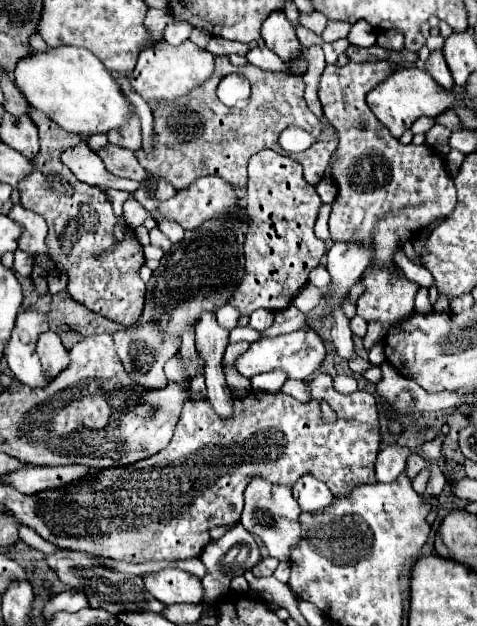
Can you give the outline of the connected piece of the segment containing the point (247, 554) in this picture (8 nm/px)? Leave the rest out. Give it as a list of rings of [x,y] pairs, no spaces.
[[[236,524],[236,528],[228,530],[222,538],[212,540],[206,546],[204,554],[200,556],[200,560],[208,568],[208,574],[202,580],[202,586],[204,586],[204,602],[208,602],[208,604],[218,602],[224,594],[228,594],[230,580],[234,576],[242,576],[246,570],[252,570],[260,562],[260,558],[262,558],[262,554],[260,554],[258,544],[254,542],[254,536],[248,530],[244,530],[242,524]]]

